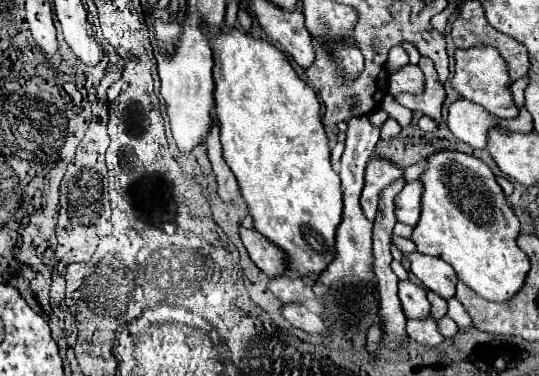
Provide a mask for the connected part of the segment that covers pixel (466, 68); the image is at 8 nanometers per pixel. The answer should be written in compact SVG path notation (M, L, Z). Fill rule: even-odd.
M474 47L474 49L456 49L456 73L452 79L452 87L468 101L482 105L486 111L500 119L512 119L518 115L518 107L514 105L512 93L508 91L508 71L506 63L492 47Z

